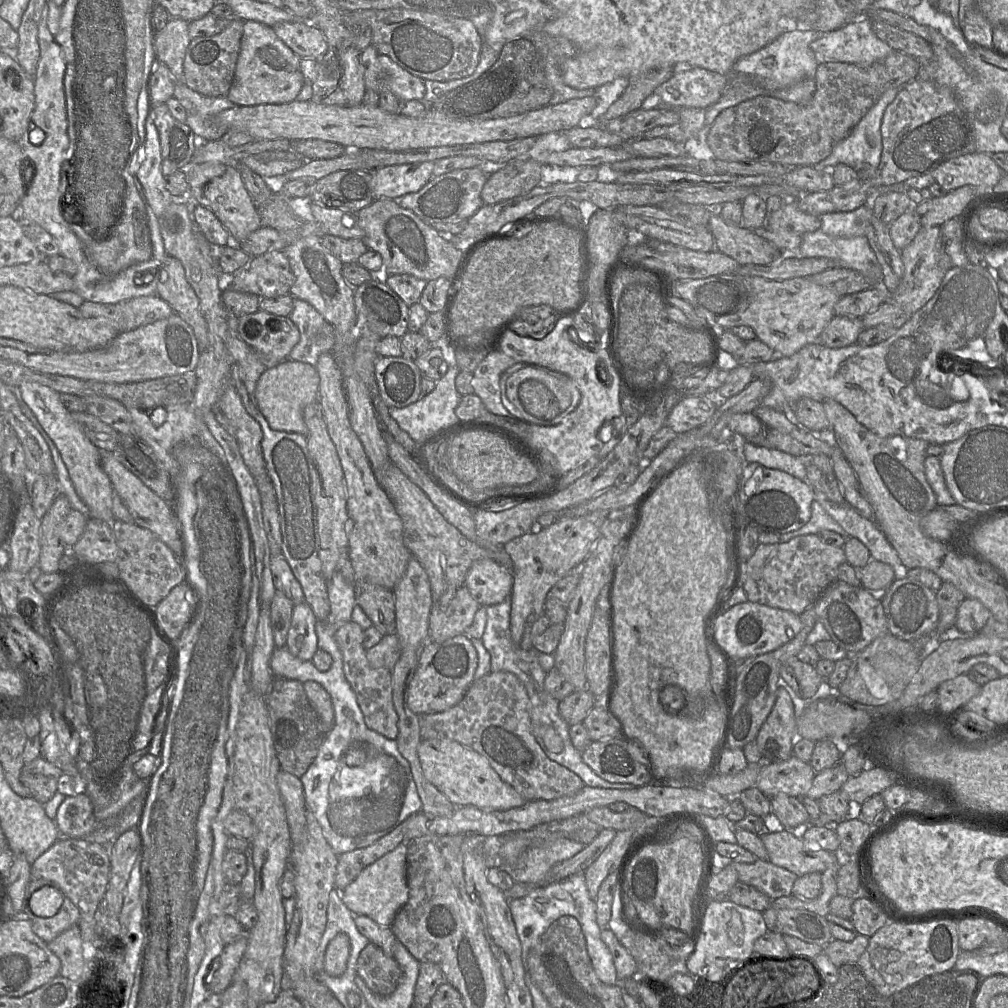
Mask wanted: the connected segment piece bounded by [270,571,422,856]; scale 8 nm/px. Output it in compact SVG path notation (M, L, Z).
M337 571L326 581L326 588L330 613L325 620L317 620L315 631L318 648L332 657L330 669L321 672L312 661L300 660L286 647L274 649L270 666L275 678L295 679L302 683L315 681L331 696L334 725L300 779L308 812L315 816L333 852L340 856L373 844L410 816L421 812L422 801L410 764L399 752L396 740L388 739L367 727L356 694L344 674L342 654L335 641L335 633L352 620L352 610L356 605L354 585L347 583Z

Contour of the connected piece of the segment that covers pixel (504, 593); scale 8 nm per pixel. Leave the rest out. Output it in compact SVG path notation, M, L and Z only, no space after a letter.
M481 559L469 569L464 585L480 606L487 607L500 604L511 596L513 576L496 561Z

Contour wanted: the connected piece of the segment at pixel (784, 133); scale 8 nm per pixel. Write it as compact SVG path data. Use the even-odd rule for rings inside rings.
M893 51L886 58L868 66L844 62L818 64L816 89L812 100L801 105L784 101L771 95L760 95L723 110L709 128L707 143L714 159L729 162L775 162L786 167L816 166L827 158L834 146L846 138L852 129L890 88L903 87L917 78L922 62L900 52Z

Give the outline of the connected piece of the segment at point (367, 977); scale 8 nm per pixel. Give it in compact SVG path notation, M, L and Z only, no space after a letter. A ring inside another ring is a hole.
M369 942L359 954L357 975L363 979L373 993L380 996L388 996L398 987L402 977L402 971L393 956L386 955L379 946L373 942Z

